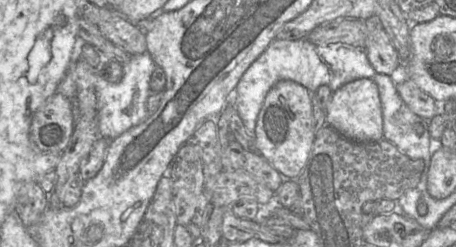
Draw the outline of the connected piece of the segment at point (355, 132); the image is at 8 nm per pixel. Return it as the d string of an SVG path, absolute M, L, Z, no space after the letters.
M357 79L334 91L325 114L326 125L349 140L374 142L383 138L383 115L378 86L371 79Z

